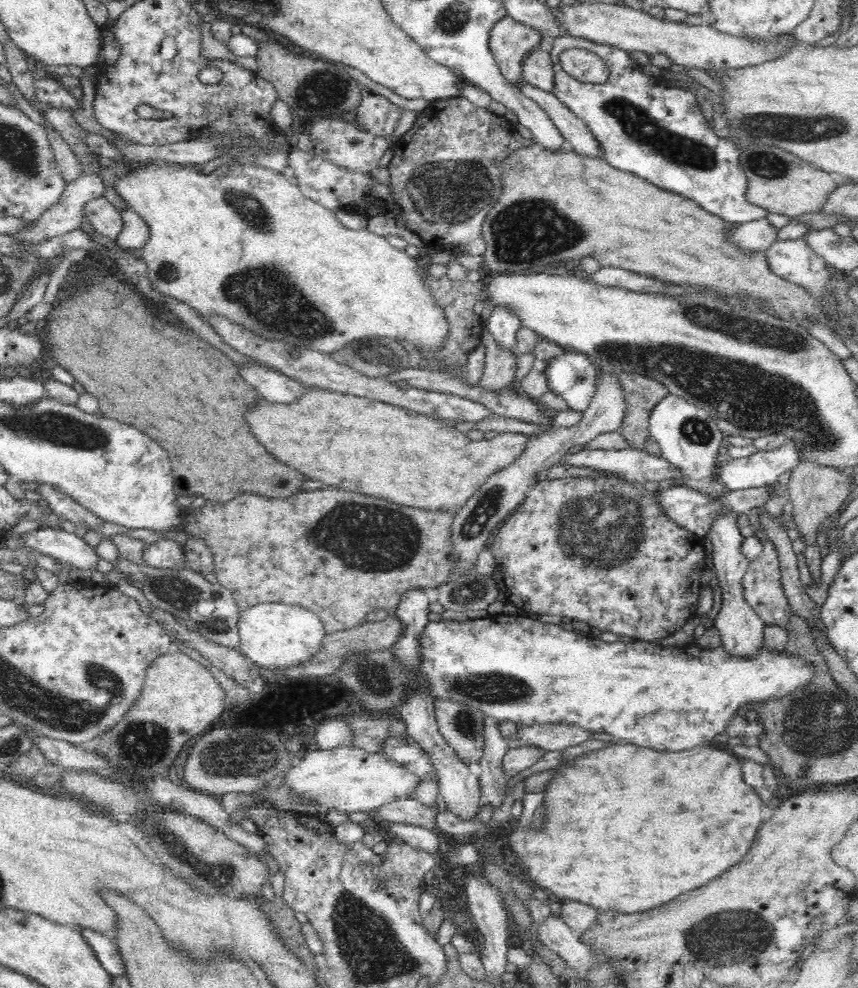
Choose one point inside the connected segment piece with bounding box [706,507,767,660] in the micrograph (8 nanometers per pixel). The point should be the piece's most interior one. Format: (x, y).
(742, 633)

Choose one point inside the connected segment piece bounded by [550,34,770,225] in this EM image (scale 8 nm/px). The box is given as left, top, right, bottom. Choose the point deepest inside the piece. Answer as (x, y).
(649, 127)

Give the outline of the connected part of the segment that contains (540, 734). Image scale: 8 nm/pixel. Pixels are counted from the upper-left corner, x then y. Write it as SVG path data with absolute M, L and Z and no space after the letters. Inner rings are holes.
M575 724L522 725L507 742L510 749L522 744L533 744L546 751L560 751L586 742L590 734L592 731Z

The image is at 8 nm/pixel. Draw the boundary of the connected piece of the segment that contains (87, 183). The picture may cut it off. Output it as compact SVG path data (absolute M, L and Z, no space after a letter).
M84 172L67 182L64 194L58 204L44 212L40 218L30 221L30 228L14 234L18 242L35 243L44 239L80 229L83 220L83 208L93 198L102 197L106 182L97 173Z

